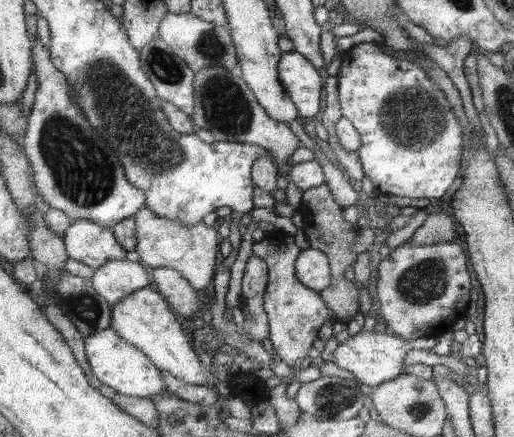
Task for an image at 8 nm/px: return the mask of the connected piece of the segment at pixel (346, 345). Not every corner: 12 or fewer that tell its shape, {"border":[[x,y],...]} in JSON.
{"border":[[353,334],[332,354],[337,368],[374,387],[399,376],[409,350],[436,338]]}

